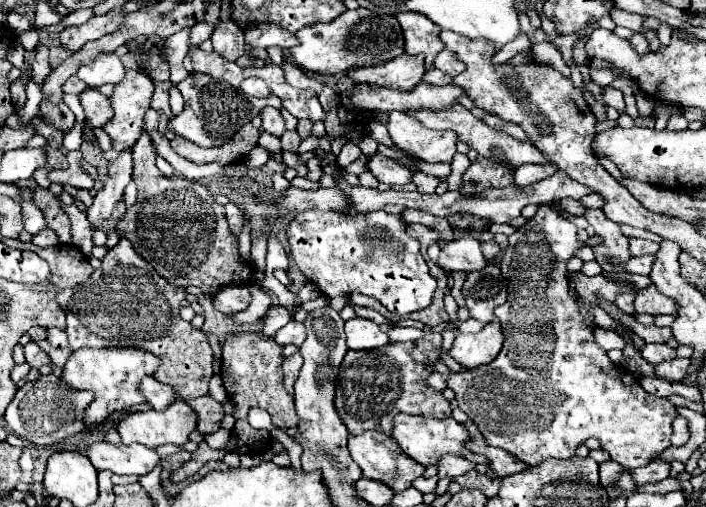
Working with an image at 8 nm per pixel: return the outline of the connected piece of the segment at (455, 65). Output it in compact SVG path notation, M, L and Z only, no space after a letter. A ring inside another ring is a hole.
M447 48L443 52L439 52L439 56L435 56L433 64L435 64L435 68L439 68L441 72L445 72L449 76L457 76L465 70L465 64L459 62L459 58L455 58L455 52L451 52Z

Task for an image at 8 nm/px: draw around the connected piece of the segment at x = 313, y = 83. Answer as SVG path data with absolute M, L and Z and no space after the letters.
M283 60L281 64L283 72L285 72L285 80L295 86L295 88L313 88L315 92L321 92L321 82L317 78L309 78L303 70L299 70L293 62Z

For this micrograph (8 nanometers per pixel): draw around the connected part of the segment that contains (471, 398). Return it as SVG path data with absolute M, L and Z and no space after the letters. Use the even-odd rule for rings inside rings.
M547 204L539 206L537 214L527 220L519 232L509 236L509 246L501 264L509 298L495 310L505 334L505 344L491 364L449 374L447 382L457 396L459 408L465 410L483 432L487 444L511 452L527 466L537 466L547 458L567 460L581 442L595 436L601 440L601 448L611 454L611 460L635 470L649 464L659 452L671 446L671 424L677 418L677 410L667 398L645 392L633 374L623 366L615 366L607 358L607 352L595 344L593 330L583 322L579 308L575 308L575 298L565 280L565 264L581 246L575 224L561 218Z

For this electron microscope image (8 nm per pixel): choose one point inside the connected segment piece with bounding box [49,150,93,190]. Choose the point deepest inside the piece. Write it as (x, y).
(73, 175)

